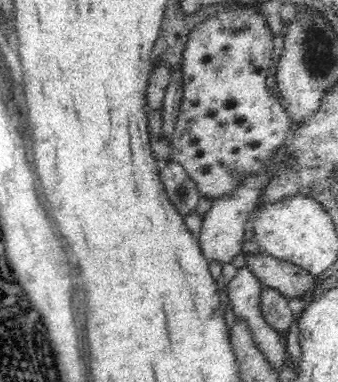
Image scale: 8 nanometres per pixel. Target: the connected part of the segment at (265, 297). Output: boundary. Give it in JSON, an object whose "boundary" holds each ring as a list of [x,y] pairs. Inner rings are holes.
{"boundary":[[[264,286],[261,289],[260,308],[262,317],[275,331],[287,333],[294,316],[287,298],[280,291]]]}

